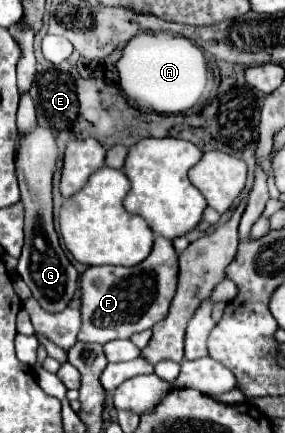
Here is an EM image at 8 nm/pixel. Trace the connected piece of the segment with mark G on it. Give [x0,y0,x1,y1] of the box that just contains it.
[16,124,78,312]

